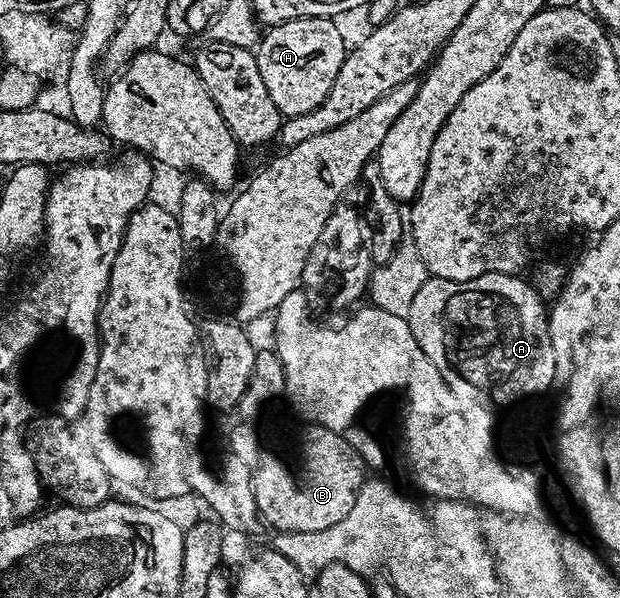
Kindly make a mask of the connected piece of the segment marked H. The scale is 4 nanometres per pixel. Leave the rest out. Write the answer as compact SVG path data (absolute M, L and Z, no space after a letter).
M331 17L298 18L273 25L261 36L254 52L262 83L266 83L266 91L284 119L306 115L328 98L346 56Z

